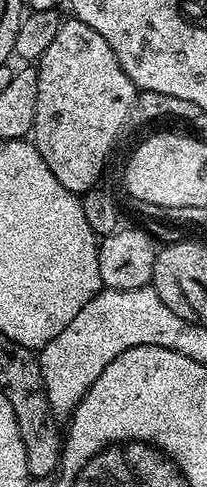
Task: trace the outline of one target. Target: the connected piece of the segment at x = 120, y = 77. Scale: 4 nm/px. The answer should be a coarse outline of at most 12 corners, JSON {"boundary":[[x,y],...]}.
{"boundary":[[84,21],[37,60],[32,142],[93,191],[134,83]]}

